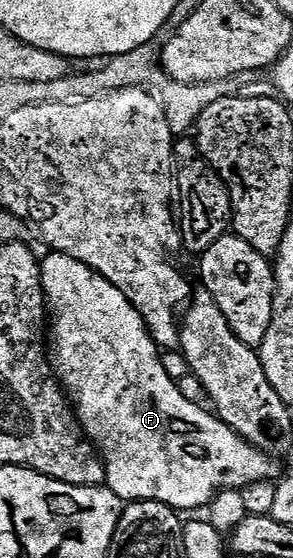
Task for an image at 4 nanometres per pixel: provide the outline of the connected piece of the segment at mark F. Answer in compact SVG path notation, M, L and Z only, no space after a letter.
M49 252L47 256L48 258L45 256L40 262L40 278L46 298L46 313L50 318L50 341L51 344L52 341L56 344L56 353L54 349L54 372L69 402L74 406L74 412L80 421L81 427L84 428L85 435L96 446L103 460L104 470L108 476L107 488L112 489L114 495L120 497L121 502L157 501L177 511L200 508L200 510L203 510L211 505L217 493L223 493L226 489L239 491L245 489L247 485L253 485L259 481L271 481L277 476L275 474L277 462L273 458L269 457L267 453L258 451L250 443L246 443L246 439L237 435L225 421L221 421L216 416L215 412L209 411L207 408L204 410L202 406L195 405L180 390L183 388L177 382L172 381L170 375L166 375L161 350L148 333L146 323L140 318L138 311L134 311L130 299L126 299L126 295L122 295L122 291L118 291L118 287L114 287L109 281L102 279L102 275L98 275L93 269L86 267L86 263L78 263L78 259L70 259L70 255Z

